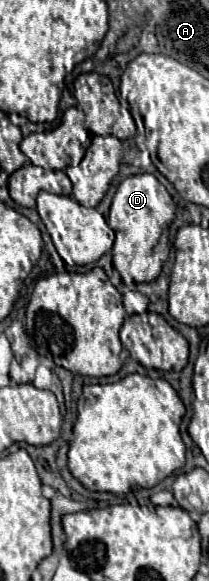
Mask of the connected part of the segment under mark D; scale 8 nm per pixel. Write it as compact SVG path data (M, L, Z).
M150 173L130 175L118 185L110 205L107 222L116 233L112 245L112 263L126 285L154 281L161 274L170 252L168 236L162 235L162 231L172 221L174 221L174 201L166 191L166 187L154 175Z

